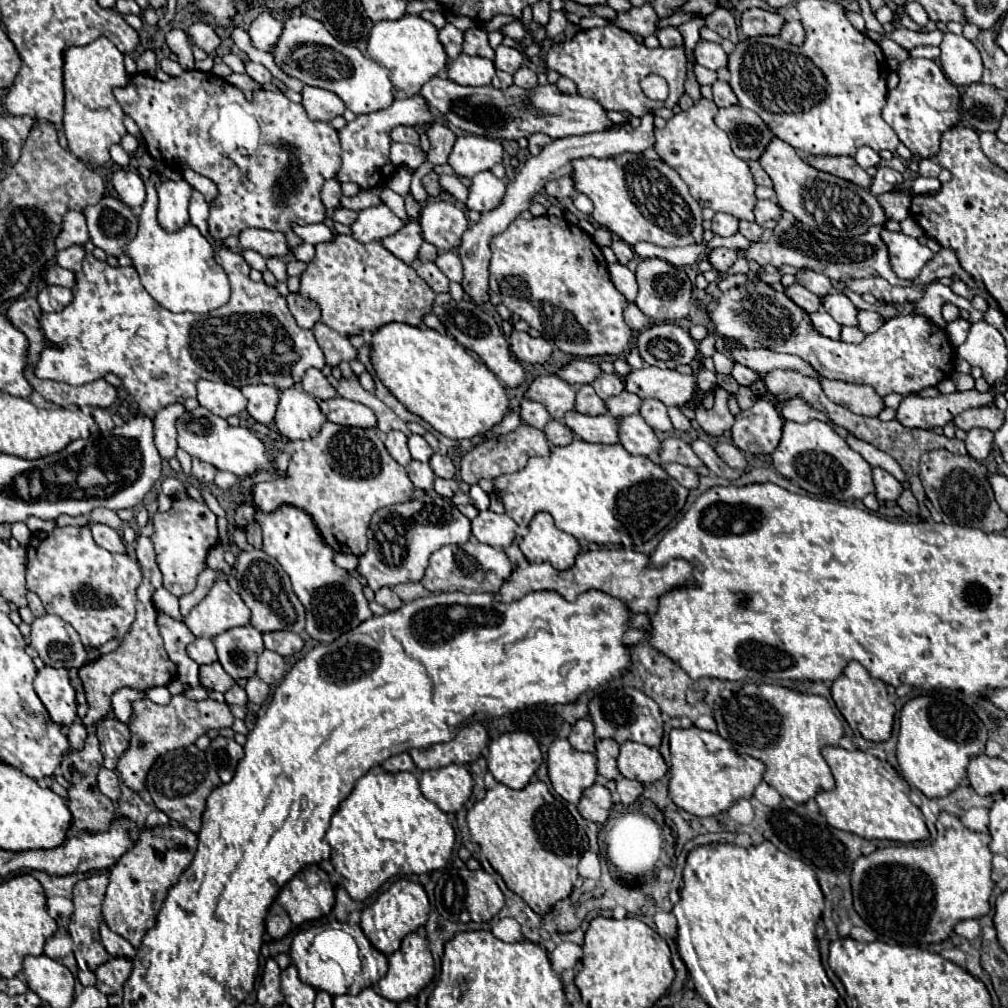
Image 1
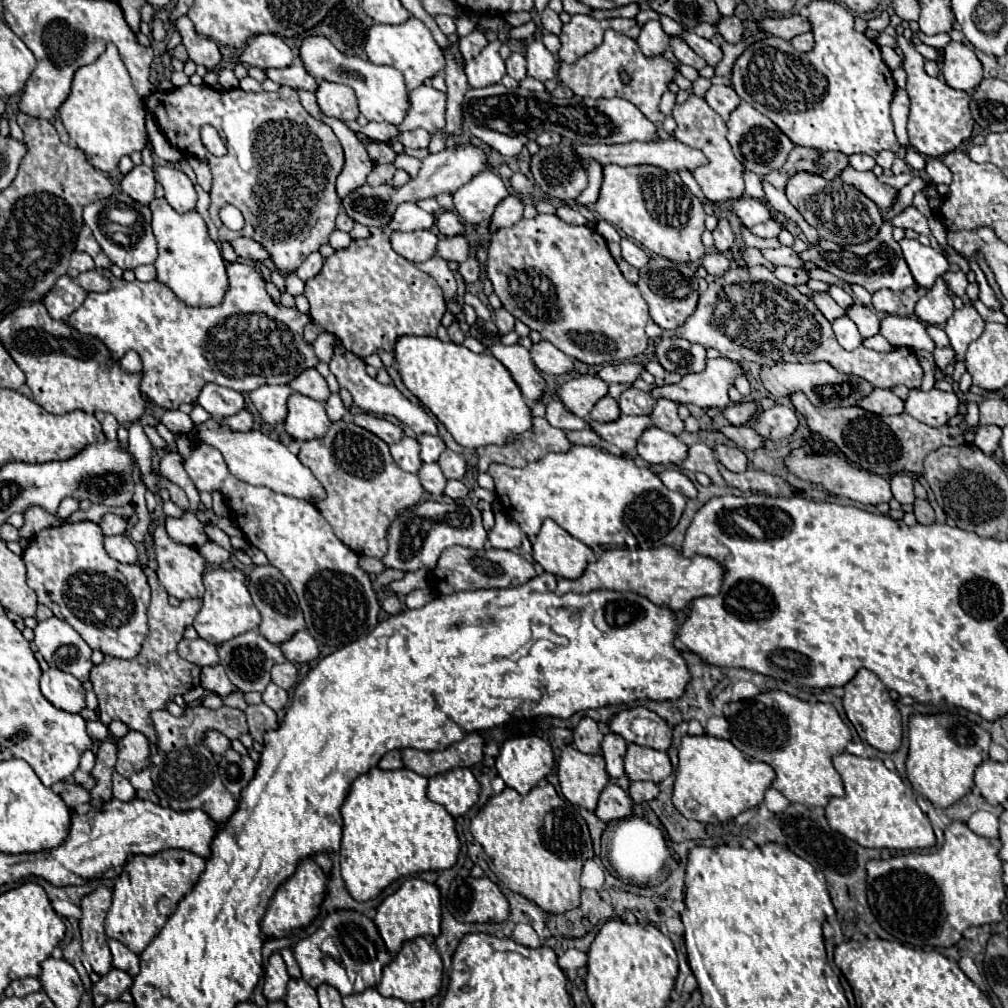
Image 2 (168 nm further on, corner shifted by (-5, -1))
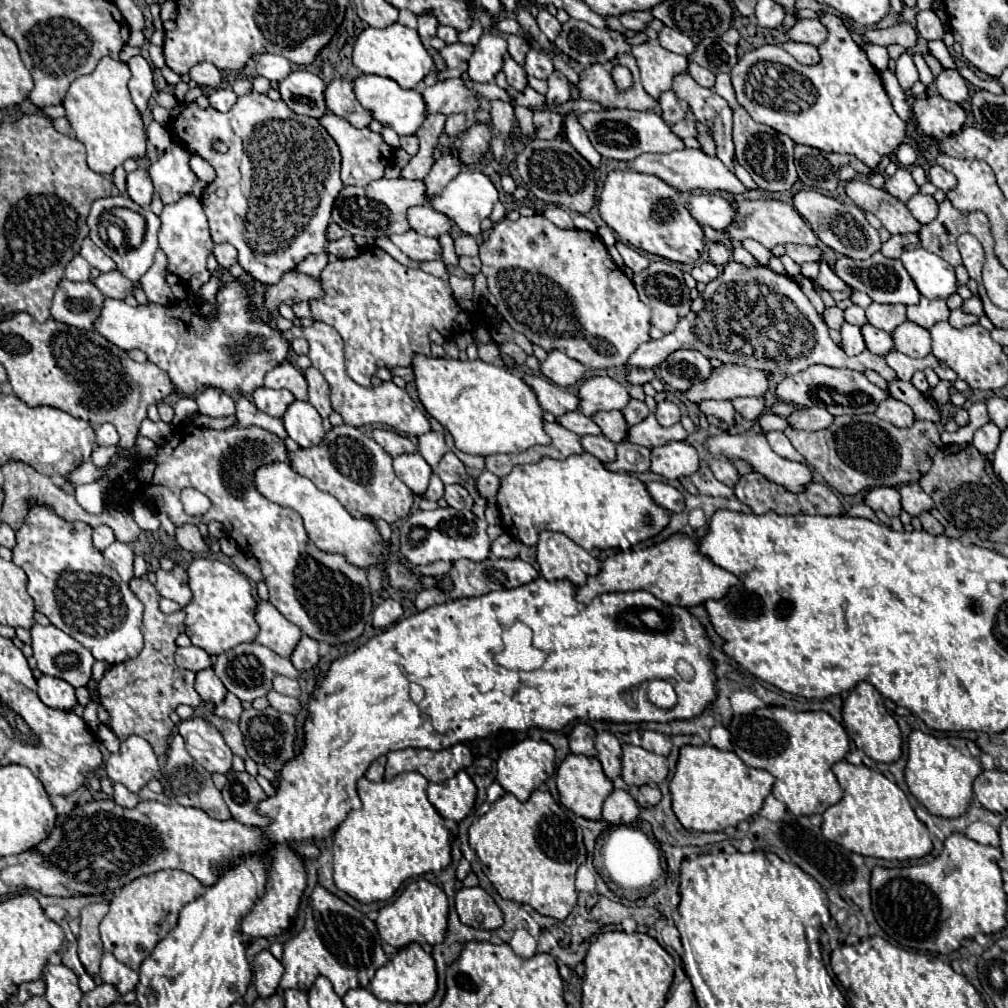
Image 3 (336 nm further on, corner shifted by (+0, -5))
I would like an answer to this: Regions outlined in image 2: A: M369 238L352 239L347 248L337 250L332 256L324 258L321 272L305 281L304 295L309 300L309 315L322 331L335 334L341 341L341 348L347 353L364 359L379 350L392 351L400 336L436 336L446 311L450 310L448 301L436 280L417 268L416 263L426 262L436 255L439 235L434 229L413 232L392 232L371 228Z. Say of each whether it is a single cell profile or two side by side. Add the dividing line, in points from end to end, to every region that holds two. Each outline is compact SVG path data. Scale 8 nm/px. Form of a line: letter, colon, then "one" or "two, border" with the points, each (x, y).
A: two, border (389, 233), (391, 246), (405, 258), (415, 263)

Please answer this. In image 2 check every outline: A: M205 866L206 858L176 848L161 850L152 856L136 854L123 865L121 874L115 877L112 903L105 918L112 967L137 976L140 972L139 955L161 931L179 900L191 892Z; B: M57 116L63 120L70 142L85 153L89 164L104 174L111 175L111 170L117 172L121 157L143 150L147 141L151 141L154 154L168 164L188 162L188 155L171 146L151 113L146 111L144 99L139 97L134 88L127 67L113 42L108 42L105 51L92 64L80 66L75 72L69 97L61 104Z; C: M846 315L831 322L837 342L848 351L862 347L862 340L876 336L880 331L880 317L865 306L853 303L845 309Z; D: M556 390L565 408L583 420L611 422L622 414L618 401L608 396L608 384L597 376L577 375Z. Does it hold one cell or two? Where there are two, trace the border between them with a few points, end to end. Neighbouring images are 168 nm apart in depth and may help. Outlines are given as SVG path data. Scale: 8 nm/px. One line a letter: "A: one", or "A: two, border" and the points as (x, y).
A: two, border (108, 939), (112, 937), (120, 940), (138, 955)
B: two, border (146, 111), (145, 132), (149, 140)
C: two, border (846, 314), (856, 326), (864, 337)
D: two, border (607, 395), (603, 395), (592, 406), (588, 414), (589, 418)

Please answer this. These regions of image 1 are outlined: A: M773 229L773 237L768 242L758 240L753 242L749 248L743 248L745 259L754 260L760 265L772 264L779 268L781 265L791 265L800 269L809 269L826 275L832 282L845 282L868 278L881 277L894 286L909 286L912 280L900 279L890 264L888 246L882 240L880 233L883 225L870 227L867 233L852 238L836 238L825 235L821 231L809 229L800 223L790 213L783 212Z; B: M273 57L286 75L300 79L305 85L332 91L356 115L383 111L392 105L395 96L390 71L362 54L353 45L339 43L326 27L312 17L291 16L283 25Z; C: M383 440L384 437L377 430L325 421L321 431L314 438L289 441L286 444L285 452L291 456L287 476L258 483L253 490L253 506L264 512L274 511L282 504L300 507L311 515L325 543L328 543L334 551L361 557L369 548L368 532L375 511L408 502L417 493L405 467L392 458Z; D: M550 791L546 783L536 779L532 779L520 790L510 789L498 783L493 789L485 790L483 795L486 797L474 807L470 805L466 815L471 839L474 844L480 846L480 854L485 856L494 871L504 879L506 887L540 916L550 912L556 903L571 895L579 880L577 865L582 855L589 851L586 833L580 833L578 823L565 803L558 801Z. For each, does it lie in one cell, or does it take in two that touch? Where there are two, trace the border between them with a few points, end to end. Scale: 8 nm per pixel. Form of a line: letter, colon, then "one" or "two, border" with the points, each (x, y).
A: one
B: one
C: one
D: one

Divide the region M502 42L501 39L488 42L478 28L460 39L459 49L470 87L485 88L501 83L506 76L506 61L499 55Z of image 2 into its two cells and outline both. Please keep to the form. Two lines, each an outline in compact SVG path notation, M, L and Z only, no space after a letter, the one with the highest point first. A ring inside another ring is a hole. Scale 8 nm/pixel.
M478 28L463 36L459 41L459 49L464 61L472 60L474 56L478 55L486 47L486 44L489 44L487 37Z
M501 39L489 42L472 60L464 61L464 72L470 87L485 88L501 83L506 76L506 61L499 55L502 42Z

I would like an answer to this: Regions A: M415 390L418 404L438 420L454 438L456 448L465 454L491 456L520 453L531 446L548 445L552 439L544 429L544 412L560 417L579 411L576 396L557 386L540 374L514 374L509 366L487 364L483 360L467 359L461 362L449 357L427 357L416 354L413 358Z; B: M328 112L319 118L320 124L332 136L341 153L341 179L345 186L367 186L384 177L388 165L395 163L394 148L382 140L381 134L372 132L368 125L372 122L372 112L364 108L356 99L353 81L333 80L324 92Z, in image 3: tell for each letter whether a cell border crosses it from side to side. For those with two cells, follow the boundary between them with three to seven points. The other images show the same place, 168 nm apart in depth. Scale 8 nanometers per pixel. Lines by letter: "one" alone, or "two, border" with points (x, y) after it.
A: two, border (522, 374), (522, 378), (532, 388), (538, 403), (545, 410)
B: two, border (328, 111), (343, 117), (356, 127), (367, 127)

